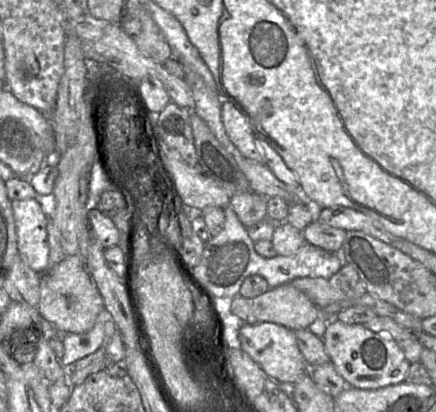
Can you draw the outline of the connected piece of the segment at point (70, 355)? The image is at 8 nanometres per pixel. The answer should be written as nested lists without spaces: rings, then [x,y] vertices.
[[[104,310],[98,316],[94,326],[84,333],[63,333],[64,355],[60,363],[66,369],[76,361],[102,349],[106,344],[104,322],[110,313]]]

